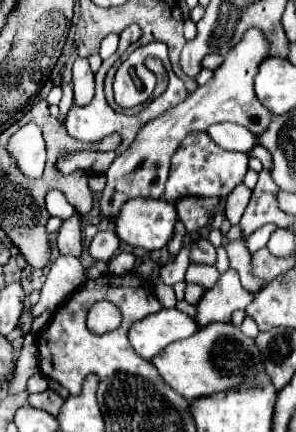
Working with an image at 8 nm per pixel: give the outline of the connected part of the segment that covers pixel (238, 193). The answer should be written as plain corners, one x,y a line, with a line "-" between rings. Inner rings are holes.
243,183
237,185
237,187
229,193
229,197
227,197
227,201
225,201
225,215
227,215
227,219
229,219
231,225
237,225
237,223
239,223
239,219
241,219
245,207
247,207
247,203
249,203
249,199
251,199
251,191
249,191

